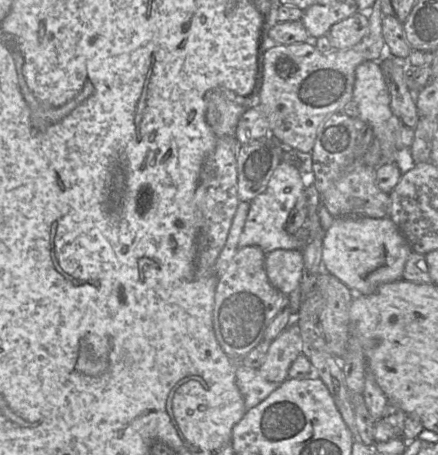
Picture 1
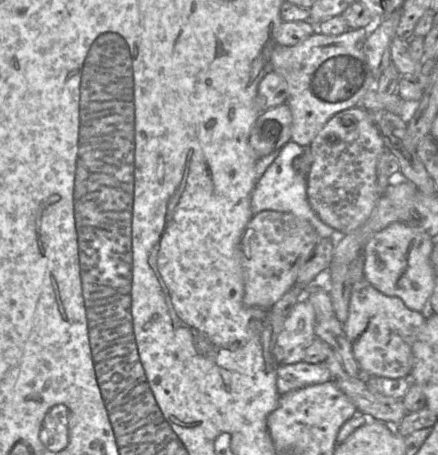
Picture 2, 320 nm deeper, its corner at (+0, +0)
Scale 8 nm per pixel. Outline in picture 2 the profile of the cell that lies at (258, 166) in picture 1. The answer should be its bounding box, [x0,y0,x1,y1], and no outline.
[249,103,292,158]

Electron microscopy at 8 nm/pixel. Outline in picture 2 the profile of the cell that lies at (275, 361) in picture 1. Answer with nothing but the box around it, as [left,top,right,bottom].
[272,295,315,365]

